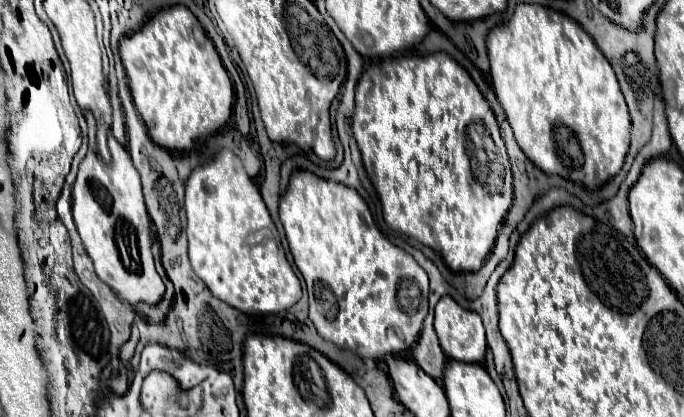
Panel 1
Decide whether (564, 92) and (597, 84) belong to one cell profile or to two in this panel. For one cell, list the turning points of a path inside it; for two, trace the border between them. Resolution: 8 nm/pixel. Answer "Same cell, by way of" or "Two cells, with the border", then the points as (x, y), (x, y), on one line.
Same cell, by way of (570, 79), (581, 89)

